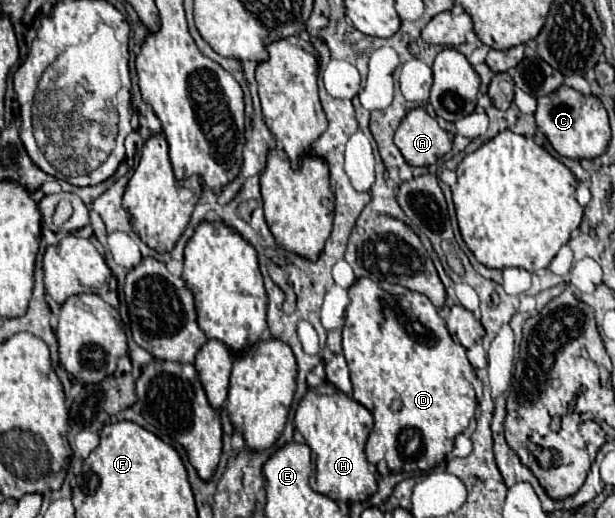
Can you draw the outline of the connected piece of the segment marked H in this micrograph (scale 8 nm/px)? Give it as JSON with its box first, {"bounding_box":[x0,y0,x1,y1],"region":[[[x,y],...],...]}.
{"bounding_box":[296,384,378,502],"region":[[[332,384],[310,388],[296,410],[296,430],[304,436],[312,450],[314,470],[310,486],[314,492],[324,494],[334,502],[366,502],[378,488],[376,466],[364,456],[364,446],[372,430],[372,414],[354,398],[332,396],[334,392],[336,388]]]}

